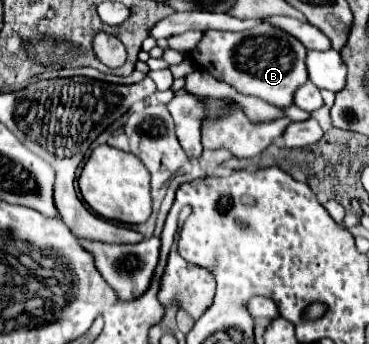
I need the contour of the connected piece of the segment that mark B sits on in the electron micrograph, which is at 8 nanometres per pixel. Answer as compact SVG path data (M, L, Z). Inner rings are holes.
M267 22L243 32L205 32L191 56L201 68L205 68L217 80L233 86L237 92L259 96L265 102L281 108L291 106L295 90L307 82L307 48L295 36Z

